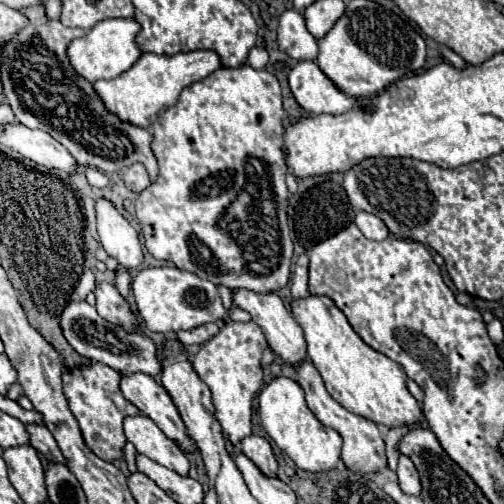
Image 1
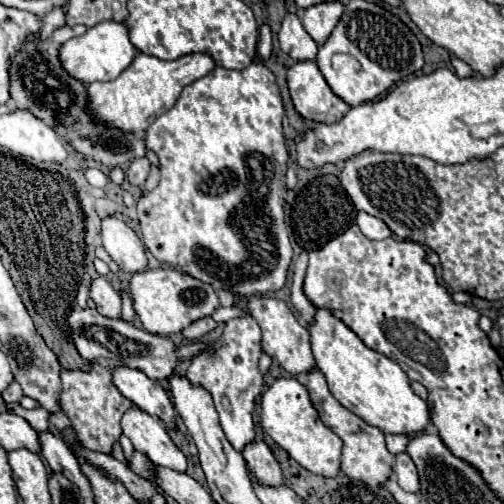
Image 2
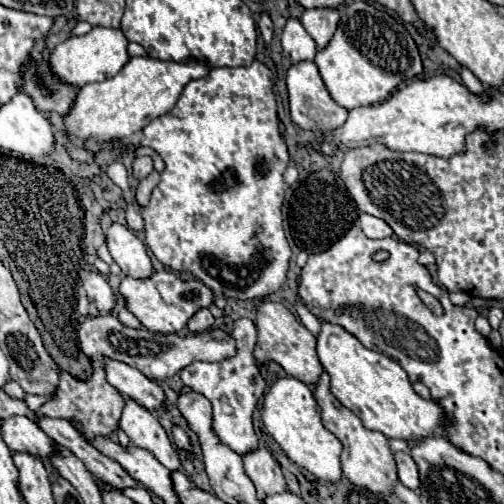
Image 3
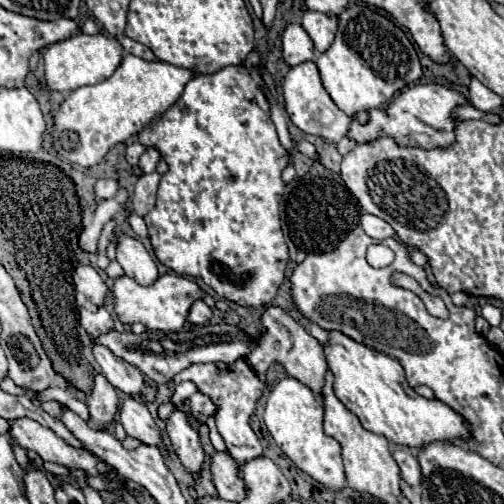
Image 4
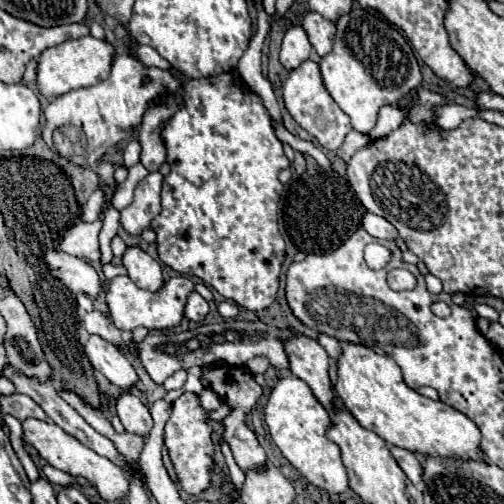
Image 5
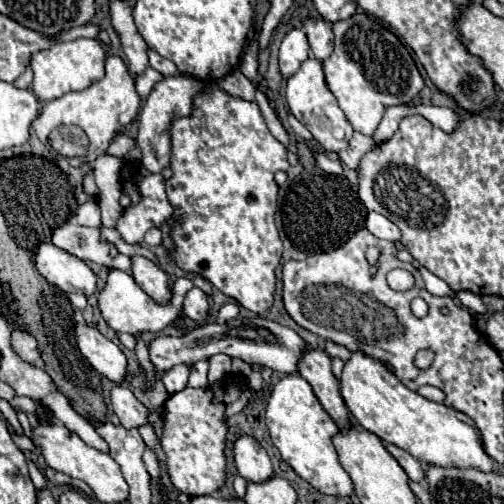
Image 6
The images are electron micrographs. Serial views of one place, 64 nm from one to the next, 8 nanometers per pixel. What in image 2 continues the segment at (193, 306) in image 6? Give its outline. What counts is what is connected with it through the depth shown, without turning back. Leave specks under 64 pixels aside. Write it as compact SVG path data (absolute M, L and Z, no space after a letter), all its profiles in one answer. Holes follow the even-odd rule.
M204 318L204 320L196 320L196 324L190 324L188 328L182 330L182 336L188 342L196 342L202 340L206 334L210 334L216 328L216 322L212 318Z

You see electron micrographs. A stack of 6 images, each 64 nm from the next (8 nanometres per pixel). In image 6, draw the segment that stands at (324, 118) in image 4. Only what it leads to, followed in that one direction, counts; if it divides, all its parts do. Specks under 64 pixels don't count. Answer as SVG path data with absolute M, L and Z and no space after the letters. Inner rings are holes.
M308 58L308 60L300 66L300 70L298 70L294 76L288 78L288 84L286 84L286 102L288 102L288 108L290 108L292 116L294 116L298 122L302 122L302 124L312 132L312 136L314 136L326 150L338 152L338 150L344 150L344 148L346 148L348 138L352 136L352 126L350 126L348 118L344 116L344 112L340 110L336 98L332 96L332 92L330 92L328 86L326 86L320 60Z

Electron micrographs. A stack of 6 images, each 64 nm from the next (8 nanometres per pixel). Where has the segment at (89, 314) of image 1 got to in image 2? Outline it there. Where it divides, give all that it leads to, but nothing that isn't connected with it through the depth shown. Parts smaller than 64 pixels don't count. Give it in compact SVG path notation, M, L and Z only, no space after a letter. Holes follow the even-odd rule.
M74 308L68 312L66 320L68 320L68 328L70 328L70 336L74 340L74 346L82 358L86 358L90 362L98 362L108 368L116 368L116 366L136 368L154 380L168 378L180 360L192 358L192 356L196 356L196 352L202 352L206 348L206 344L202 344L202 342L190 342L186 346L176 348L174 342L168 338L150 334L146 330L138 330L124 320L108 320L106 316L100 316L94 308L84 308L84 310Z

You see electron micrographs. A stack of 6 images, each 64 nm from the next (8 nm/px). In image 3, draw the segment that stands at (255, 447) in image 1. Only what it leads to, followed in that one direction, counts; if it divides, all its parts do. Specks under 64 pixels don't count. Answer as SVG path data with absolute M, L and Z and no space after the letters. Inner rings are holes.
M256 448L248 454L244 454L242 460L244 460L244 470L248 472L250 480L254 482L260 500L268 494L276 494L276 492L286 490L282 470L266 448Z

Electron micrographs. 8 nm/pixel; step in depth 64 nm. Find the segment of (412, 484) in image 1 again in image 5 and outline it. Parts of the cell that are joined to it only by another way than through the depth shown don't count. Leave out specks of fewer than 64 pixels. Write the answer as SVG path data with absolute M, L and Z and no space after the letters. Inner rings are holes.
M388 446L394 460L398 462L398 466L404 470L404 474L408 476L408 480L412 484L418 484L422 480L422 464L418 462L416 454L412 454L410 450L404 450L404 448L398 448L398 446Z

